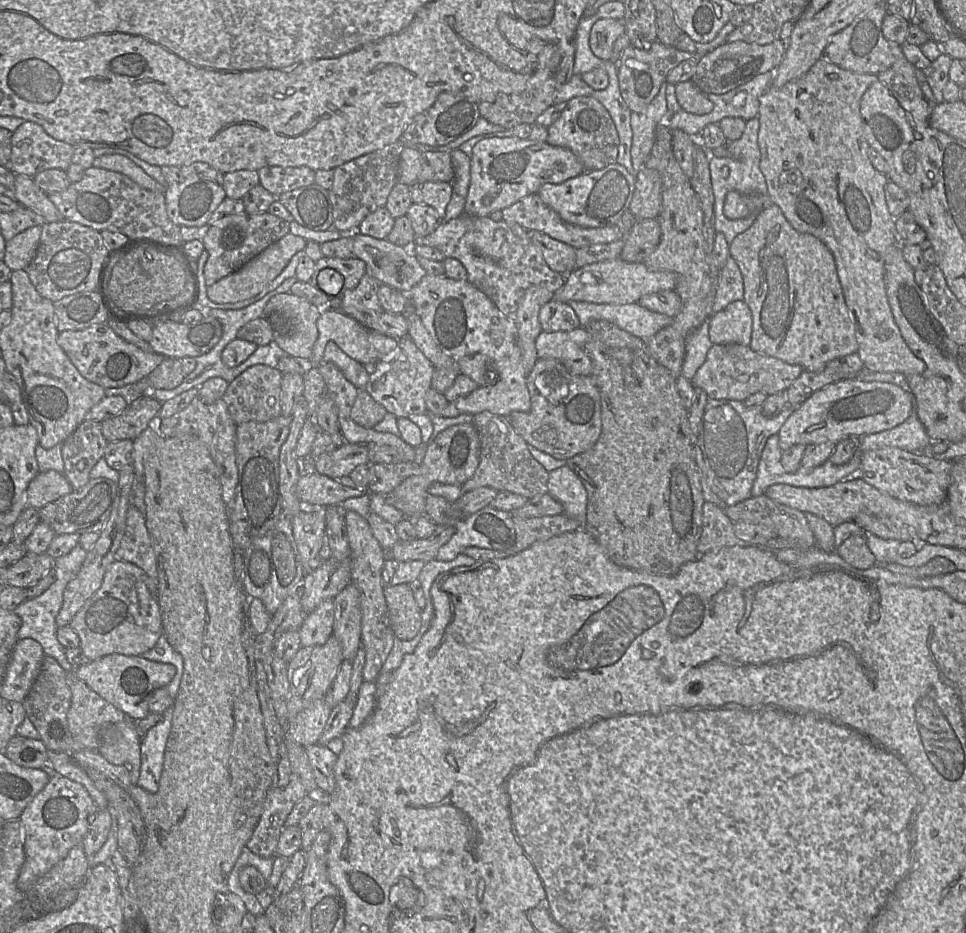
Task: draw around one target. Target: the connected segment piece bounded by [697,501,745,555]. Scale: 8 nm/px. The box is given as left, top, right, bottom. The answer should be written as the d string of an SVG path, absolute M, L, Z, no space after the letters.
M705 501L702 510L702 531L697 545L699 555L733 546L745 546L735 534L734 522L720 507Z

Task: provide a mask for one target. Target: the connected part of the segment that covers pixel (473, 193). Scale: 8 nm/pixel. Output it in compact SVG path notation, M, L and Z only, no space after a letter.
M515 136L482 140L473 147L471 154L471 177L468 194L465 198L464 213L477 217L488 216L491 212L501 211L523 197L537 193L544 184L561 184L583 172L585 172L584 167L578 158L572 151L564 147Z

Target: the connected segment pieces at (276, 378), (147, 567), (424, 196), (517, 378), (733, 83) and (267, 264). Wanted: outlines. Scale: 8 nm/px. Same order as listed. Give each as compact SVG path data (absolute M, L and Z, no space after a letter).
M257 364L242 372L228 387L222 397L230 417L239 425L244 422L267 422L281 415L282 373L278 368Z
M130 504L124 535L116 552L117 559L133 563L149 577L156 579L156 557L146 527L144 513Z
M417 181L410 186L412 203L433 207L441 221L446 214L446 207L453 193L453 185L450 182Z
M516 344L506 357L493 361L491 365L497 371L498 380L486 387L479 386L468 395L449 402L442 416L456 417L460 414L475 415L488 411L497 416L507 418L513 412L528 412L530 410L530 394L526 384L526 373L519 346Z
M781 39L766 45L743 41L726 42L698 61L696 71L690 81L695 83L706 95L725 94L760 74L775 72L783 60L786 47L787 42L783 42Z
M291 233L286 234L244 264L240 269L208 286L208 298L212 302L224 304L235 303L256 296L284 270L290 259L297 252L305 249L306 243L307 240L303 237Z

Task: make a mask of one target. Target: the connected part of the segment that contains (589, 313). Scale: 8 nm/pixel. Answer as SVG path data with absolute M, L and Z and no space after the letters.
M570 301L568 305L579 318L580 327L586 327L594 320L605 320L644 341L670 325L674 318L649 311L638 303L614 305Z

